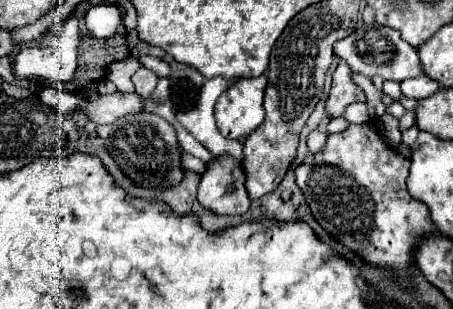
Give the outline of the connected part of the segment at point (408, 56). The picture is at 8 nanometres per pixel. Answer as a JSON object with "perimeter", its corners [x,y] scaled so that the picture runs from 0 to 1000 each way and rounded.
{"perimeter":[[[799,81],[795,94],[786,94],[777,113],[768,113],[764,126],[746,133],[742,152],[737,152],[737,172],[759,191],[773,223],[781,236],[795,236],[804,249],[817,249],[817,256],[830,256],[839,249],[843,262],[892,262],[892,256],[905,256],[905,249],[927,249],[936,243],[932,230],[932,210],[927,210],[927,184],[923,184],[923,165],[901,146],[883,107],[865,87],[848,87],[848,81]]]}

